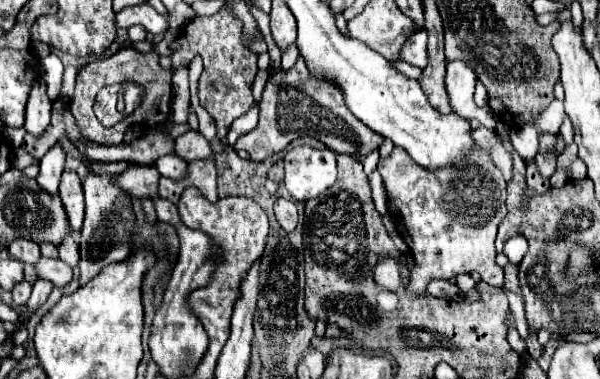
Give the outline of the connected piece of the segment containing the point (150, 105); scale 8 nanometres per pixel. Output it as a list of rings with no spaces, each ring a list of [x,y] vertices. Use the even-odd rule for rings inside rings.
[[[123,47],[116,54],[112,54],[110,58],[102,58],[102,60],[90,62],[78,72],[76,94],[74,94],[74,100],[70,104],[70,110],[72,110],[74,118],[78,120],[80,132],[88,140],[92,140],[96,144],[104,144],[104,146],[114,146],[114,144],[120,144],[124,140],[126,130],[132,128],[132,126],[156,128],[156,126],[168,122],[168,118],[170,118],[170,98],[172,98],[172,74],[170,74],[170,70],[164,70],[160,66],[159,56],[154,49],[148,53],[140,53],[133,47]],[[122,82],[134,82],[134,84],[144,86],[144,92],[146,92],[144,94],[144,102],[140,104],[140,108],[136,112],[132,112],[128,118],[124,118],[116,126],[104,128],[98,122],[98,118],[94,116],[94,110],[92,110],[94,98],[96,98],[100,88],[110,86],[110,84],[122,84]]]

